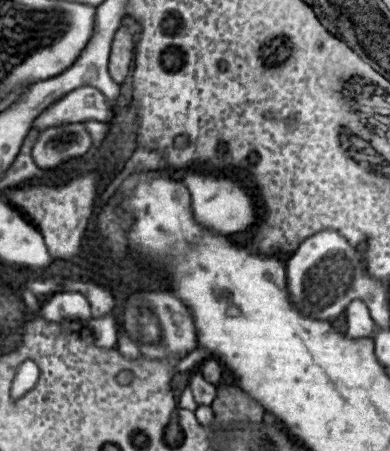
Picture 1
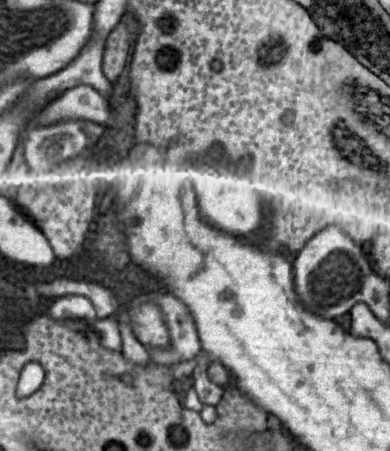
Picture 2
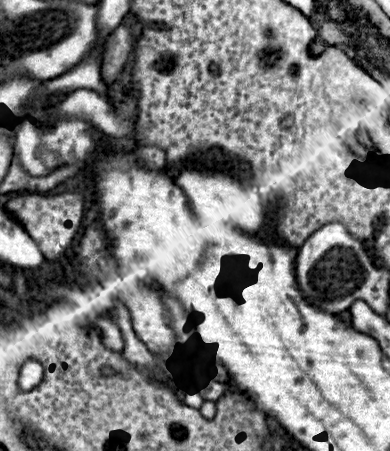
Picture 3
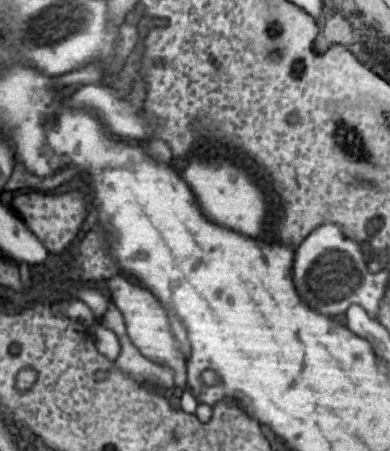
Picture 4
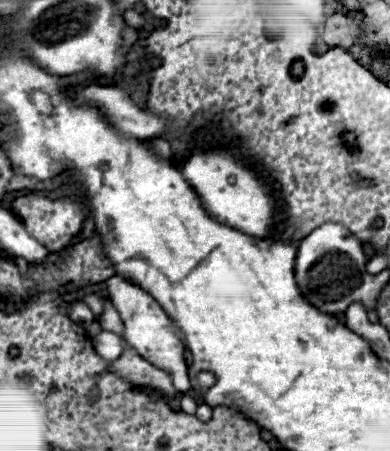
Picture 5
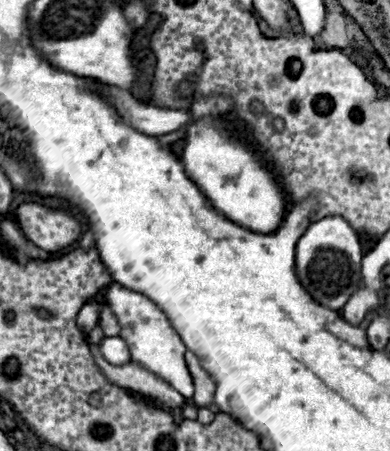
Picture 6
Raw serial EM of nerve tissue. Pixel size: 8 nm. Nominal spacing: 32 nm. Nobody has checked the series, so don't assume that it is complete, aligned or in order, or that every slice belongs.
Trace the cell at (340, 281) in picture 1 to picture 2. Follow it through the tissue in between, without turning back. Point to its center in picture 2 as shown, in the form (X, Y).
(331, 273)

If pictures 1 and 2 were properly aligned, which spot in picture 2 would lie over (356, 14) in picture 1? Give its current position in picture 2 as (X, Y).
(351, 14)

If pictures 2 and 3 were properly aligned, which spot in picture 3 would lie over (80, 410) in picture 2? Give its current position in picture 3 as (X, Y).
(80, 407)

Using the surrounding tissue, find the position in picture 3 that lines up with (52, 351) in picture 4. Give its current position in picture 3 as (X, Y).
(57, 347)

